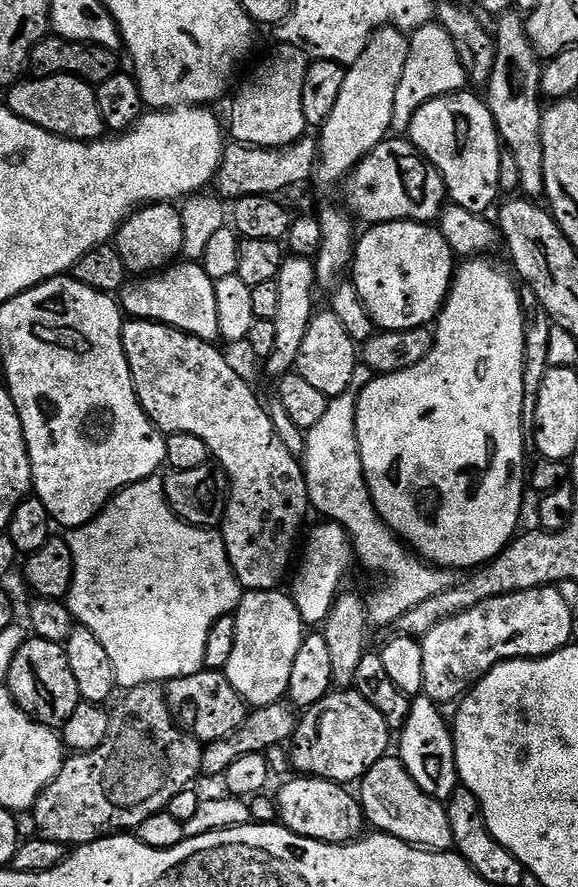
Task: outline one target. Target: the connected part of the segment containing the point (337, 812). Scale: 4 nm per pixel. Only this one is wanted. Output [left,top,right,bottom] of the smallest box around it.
[275,775,366,844]

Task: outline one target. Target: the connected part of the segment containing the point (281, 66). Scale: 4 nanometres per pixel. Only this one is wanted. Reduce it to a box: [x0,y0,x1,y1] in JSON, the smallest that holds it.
[231,43,310,149]

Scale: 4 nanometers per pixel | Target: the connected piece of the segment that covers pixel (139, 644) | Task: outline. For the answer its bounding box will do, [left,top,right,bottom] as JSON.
[66,474,242,689]

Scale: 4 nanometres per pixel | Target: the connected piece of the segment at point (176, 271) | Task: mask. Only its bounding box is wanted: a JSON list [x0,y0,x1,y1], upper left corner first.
[118,262,220,340]

